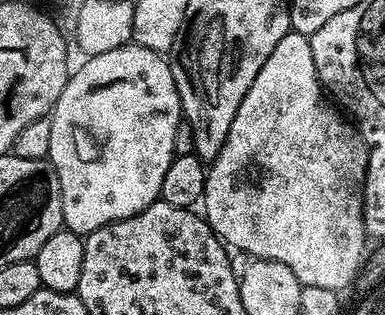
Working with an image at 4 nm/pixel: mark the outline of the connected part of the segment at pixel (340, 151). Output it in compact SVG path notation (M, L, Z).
M291 30L274 45L274 53L266 57L266 65L258 69L254 85L250 85L246 97L242 97L242 105L238 105L238 113L234 113L222 151L207 168L202 215L229 248L237 247L252 259L269 259L286 265L305 287L318 285L340 293L343 287L351 288L355 284L366 258L364 178L367 168L368 146L360 132L329 102L320 86L309 36Z

